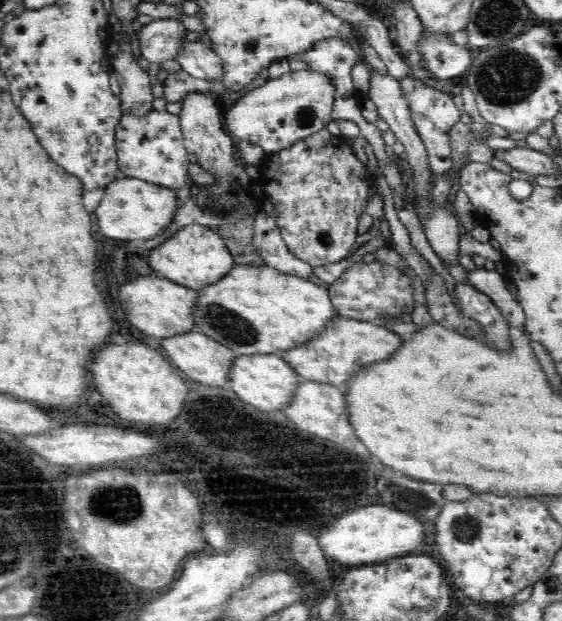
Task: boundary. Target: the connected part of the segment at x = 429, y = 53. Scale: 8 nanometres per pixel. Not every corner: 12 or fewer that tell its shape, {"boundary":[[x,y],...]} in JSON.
{"boundary":[[423,35],[418,49],[434,77],[465,76],[469,49]]}

